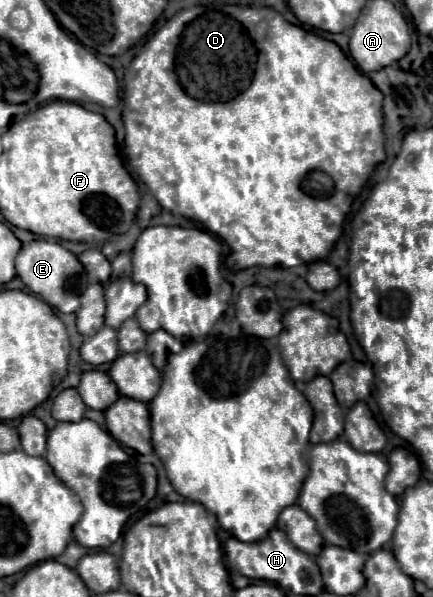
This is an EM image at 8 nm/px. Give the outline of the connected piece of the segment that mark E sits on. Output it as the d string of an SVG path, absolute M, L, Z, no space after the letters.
M44 239L30 241L20 249L16 257L16 275L32 293L62 313L76 313L80 309L80 295L88 287L88 277L78 257L64 249L60 243Z

